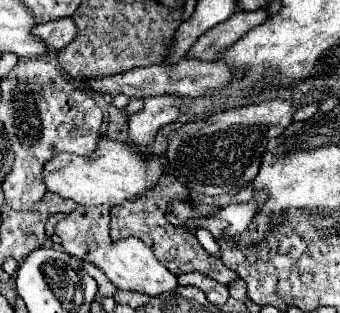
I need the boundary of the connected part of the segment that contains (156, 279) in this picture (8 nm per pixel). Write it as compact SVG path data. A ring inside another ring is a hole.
M76 207L66 219L62 219L56 225L56 235L62 239L62 247L66 253L86 259L100 267L108 279L118 287L118 289L128 289L128 291L138 291L146 293L150 297L172 291L178 287L178 279L164 269L164 265L154 257L152 249L144 245L136 237L128 237L122 241L112 243L110 239L110 207Z

